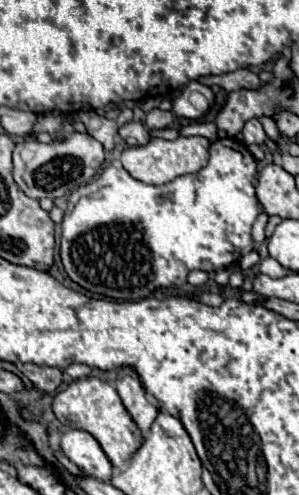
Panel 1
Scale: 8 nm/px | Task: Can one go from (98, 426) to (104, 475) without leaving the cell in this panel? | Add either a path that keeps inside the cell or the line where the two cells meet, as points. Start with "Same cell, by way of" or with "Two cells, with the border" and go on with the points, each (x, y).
Two cells, with the border (66, 428), (81, 429), (93, 435), (102, 446), (106, 457), (116, 468), (116, 471)

